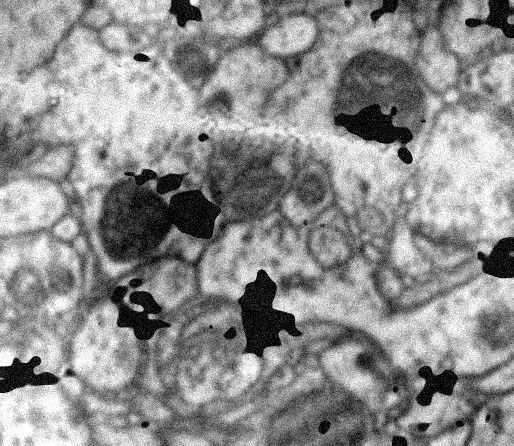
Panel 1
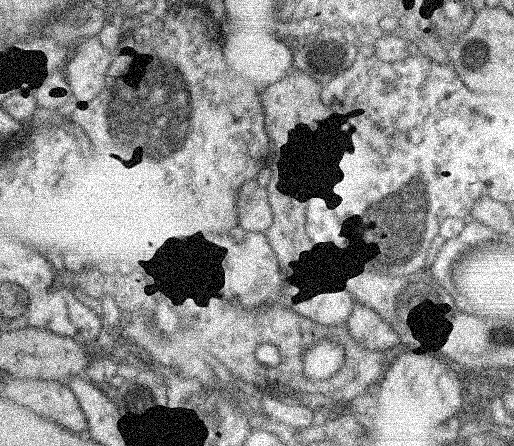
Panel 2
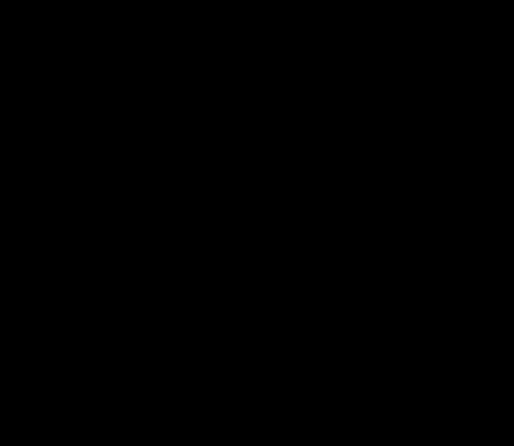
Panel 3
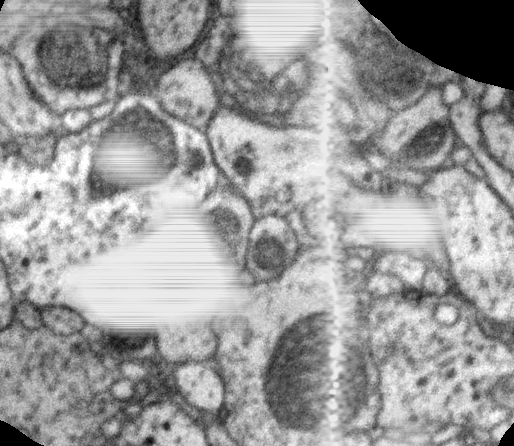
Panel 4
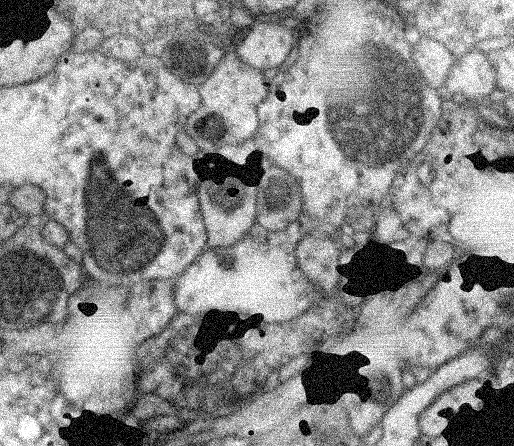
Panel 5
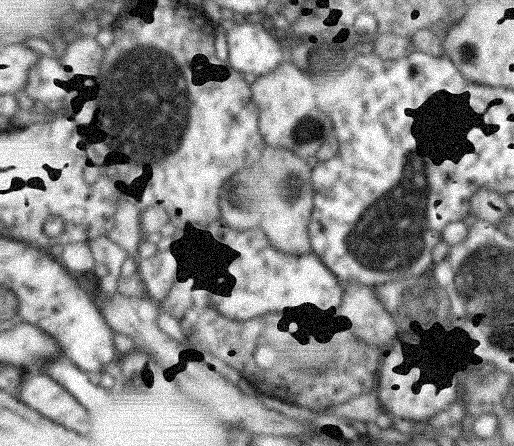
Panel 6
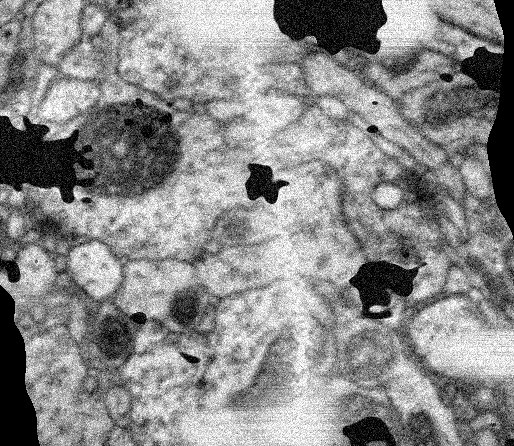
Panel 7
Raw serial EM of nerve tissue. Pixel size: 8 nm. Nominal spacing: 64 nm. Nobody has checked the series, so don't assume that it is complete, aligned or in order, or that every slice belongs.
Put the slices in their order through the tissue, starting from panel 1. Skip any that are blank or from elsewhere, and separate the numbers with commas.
1, 4, 5, 6, 7, 2

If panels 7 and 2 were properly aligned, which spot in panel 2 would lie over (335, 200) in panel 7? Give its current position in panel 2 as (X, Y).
(261, 305)

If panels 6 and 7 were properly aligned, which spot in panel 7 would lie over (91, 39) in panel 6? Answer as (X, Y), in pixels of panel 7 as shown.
(44, 111)

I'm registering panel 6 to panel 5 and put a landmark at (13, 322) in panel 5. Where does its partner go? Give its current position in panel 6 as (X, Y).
(500, 322)

